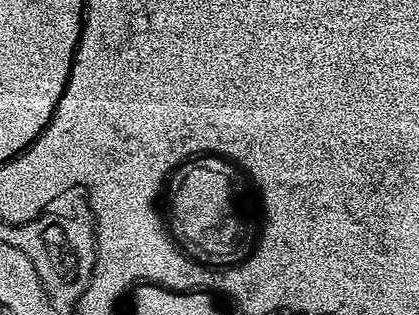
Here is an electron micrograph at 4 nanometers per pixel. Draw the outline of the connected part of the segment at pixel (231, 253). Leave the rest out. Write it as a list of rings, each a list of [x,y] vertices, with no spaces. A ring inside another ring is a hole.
[[[203,154],[189,161],[182,174],[182,185],[178,188],[174,209],[170,212],[171,218],[174,219],[172,232],[182,251],[207,264],[209,268],[225,268],[227,264],[238,264],[241,260],[247,259],[262,234],[264,206],[261,199],[252,191],[246,173],[237,164],[231,164],[222,156]]]

